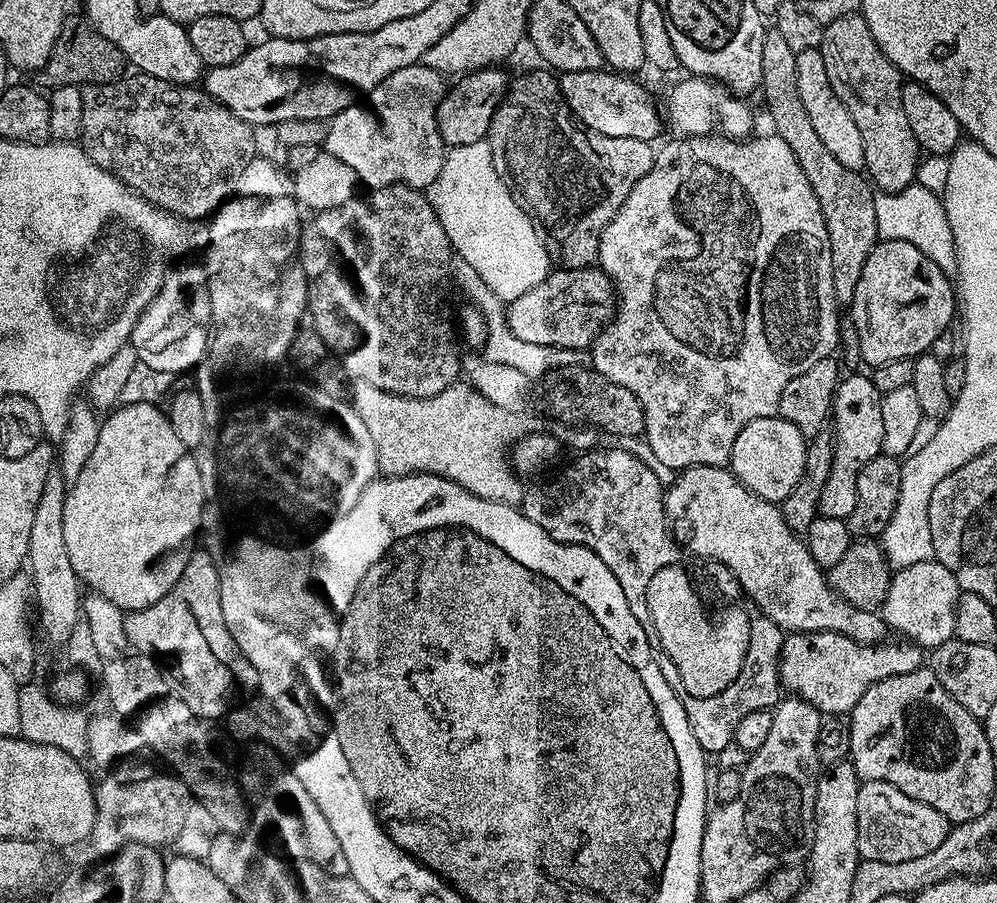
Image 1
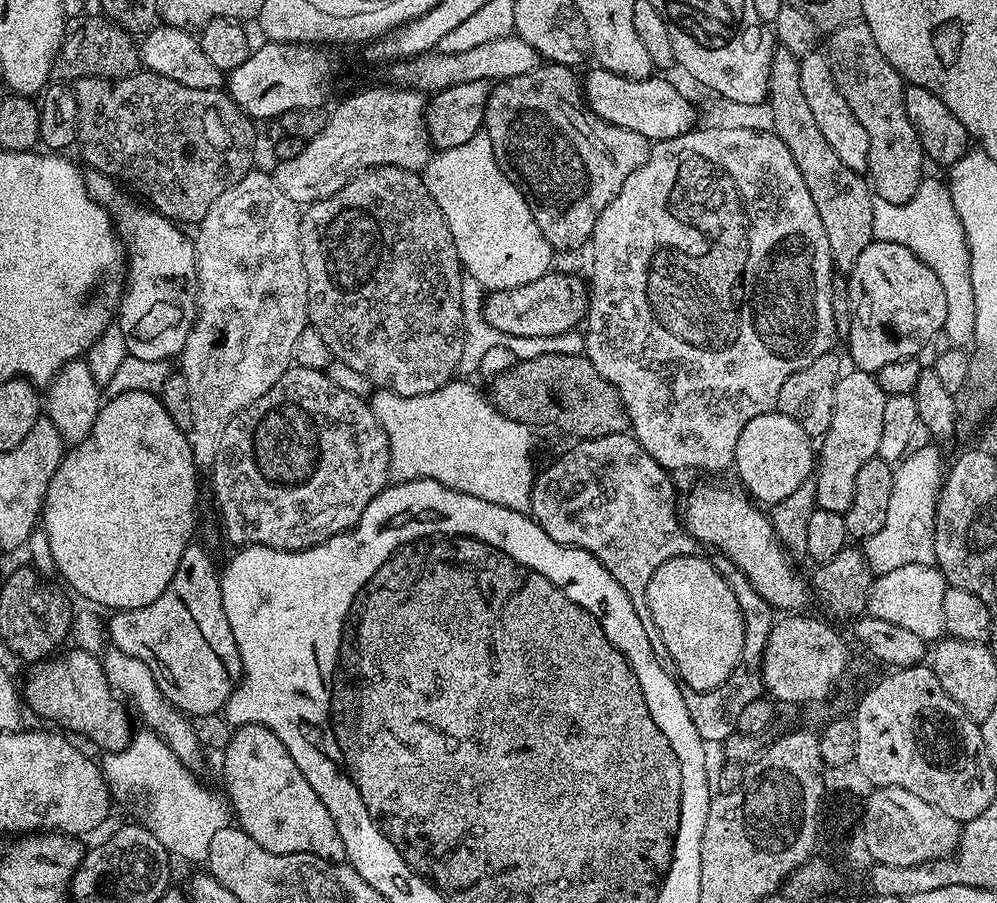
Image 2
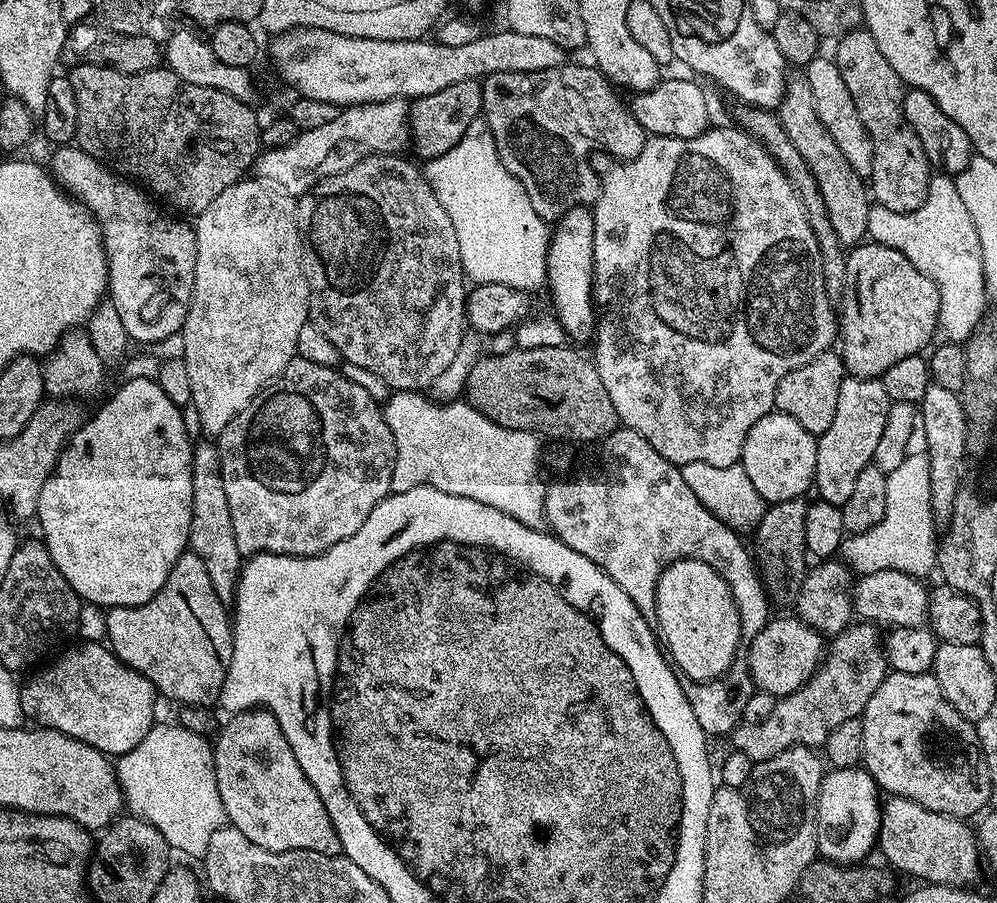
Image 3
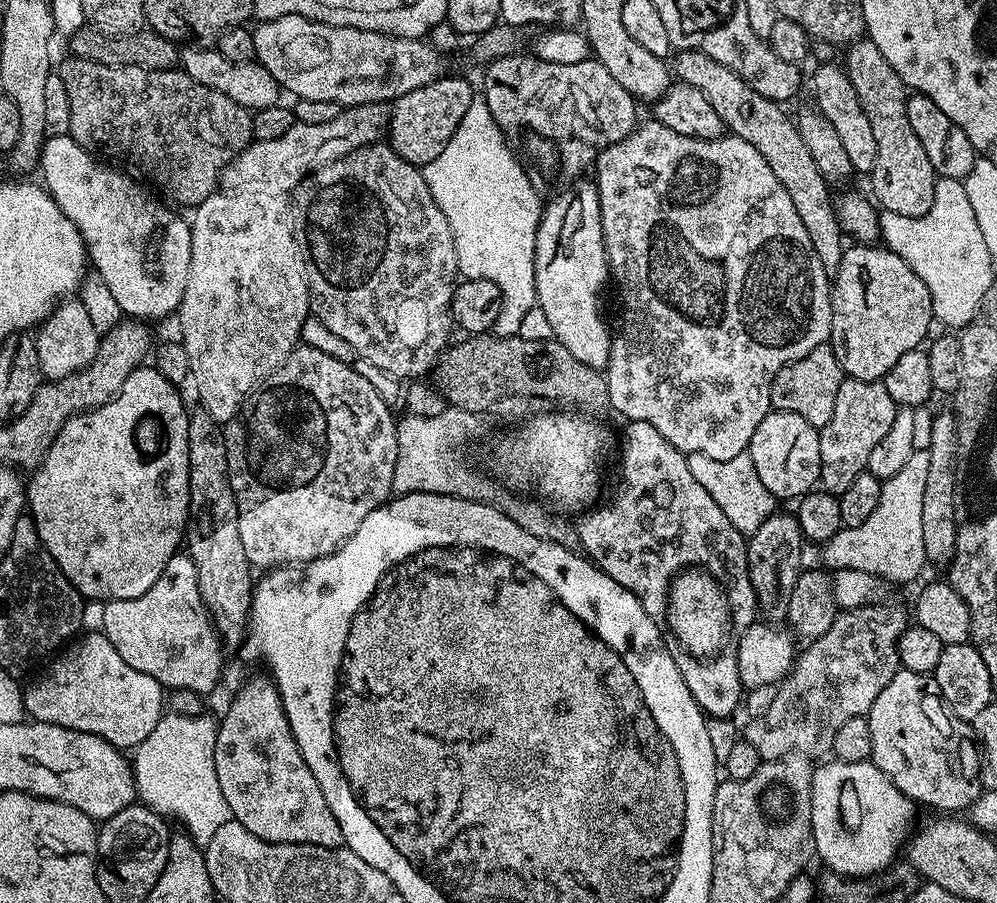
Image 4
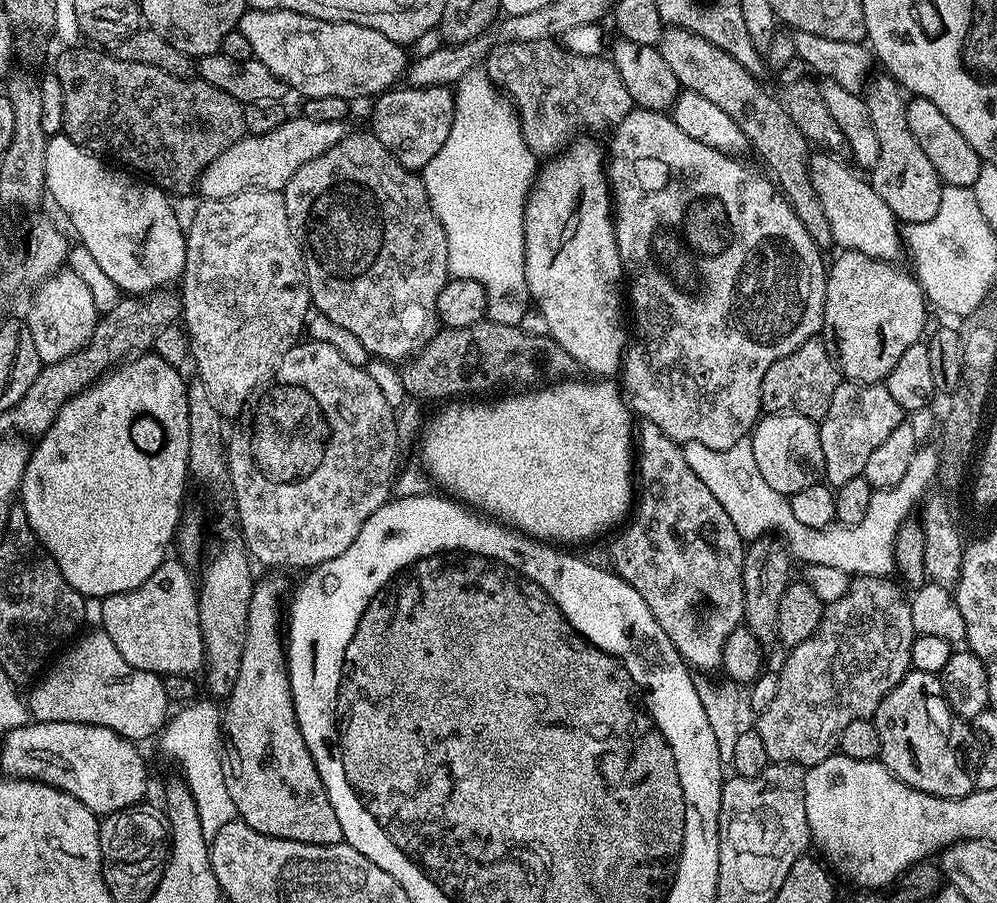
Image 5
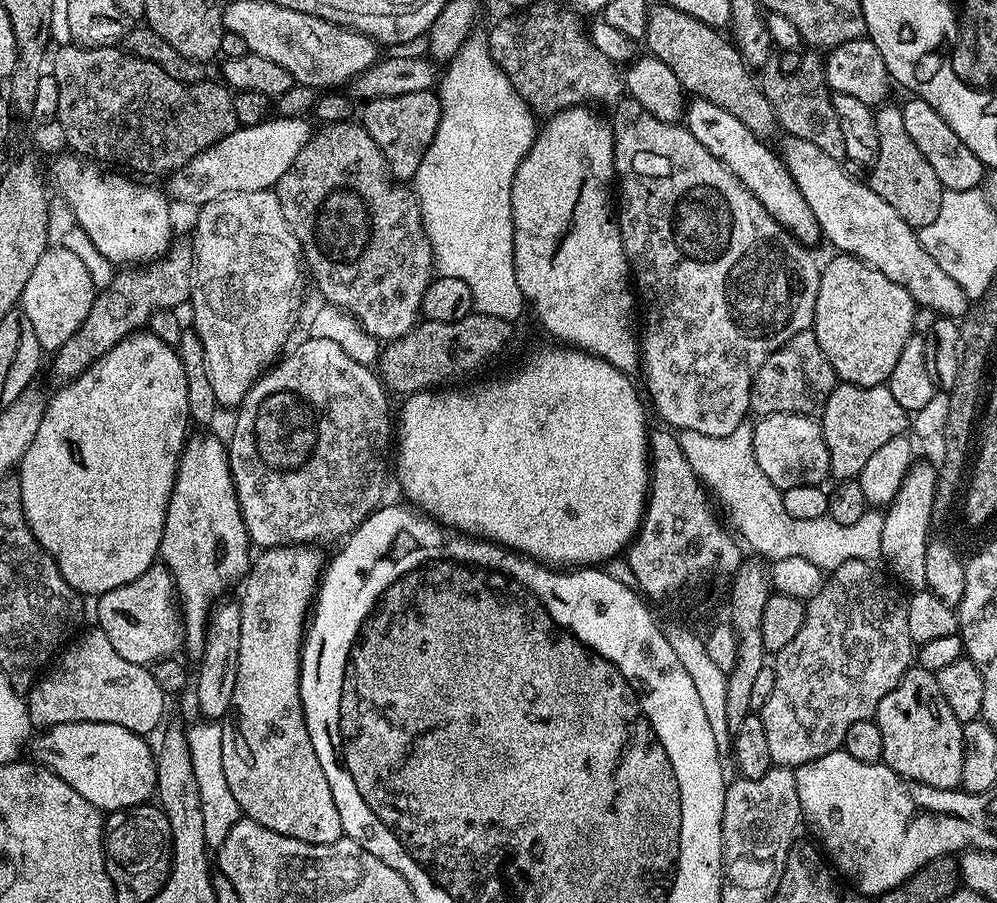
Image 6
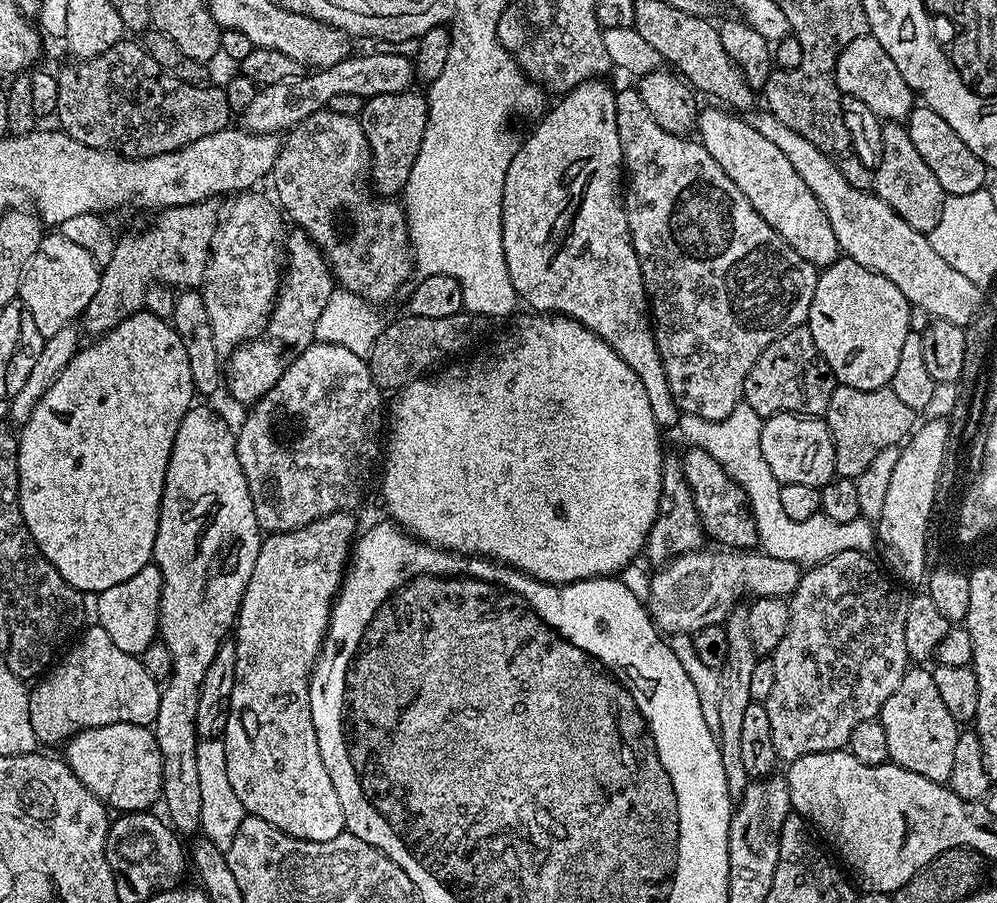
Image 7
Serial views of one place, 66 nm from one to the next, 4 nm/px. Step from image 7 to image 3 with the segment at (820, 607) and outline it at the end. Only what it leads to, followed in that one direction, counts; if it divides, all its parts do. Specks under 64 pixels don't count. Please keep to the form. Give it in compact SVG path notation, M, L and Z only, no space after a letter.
M853 622L843 628L837 636L831 637L815 674L802 687L794 690L794 694L777 699L774 711L771 712L770 718L766 718L766 722L737 724L735 730L730 734L731 747L735 751L746 754L746 758L750 758L754 762L774 758L787 748L819 749L827 742L830 732L837 729L842 722L863 716L866 702L870 702L874 690L878 690L878 686L882 686L889 671L888 659L884 657L881 629L871 622Z

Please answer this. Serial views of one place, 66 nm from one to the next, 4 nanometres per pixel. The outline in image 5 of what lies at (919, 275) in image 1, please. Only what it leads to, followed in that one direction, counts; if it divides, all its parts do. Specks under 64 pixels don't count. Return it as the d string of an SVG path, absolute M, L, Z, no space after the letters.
M847 250L839 253L836 261L826 268L826 302L824 303L824 328L832 335L834 359L840 369L841 377L859 384L878 384L887 381L890 370L898 363L898 358L910 346L921 343L922 326L930 315L920 281L911 271L903 272L895 263L875 260L861 252Z

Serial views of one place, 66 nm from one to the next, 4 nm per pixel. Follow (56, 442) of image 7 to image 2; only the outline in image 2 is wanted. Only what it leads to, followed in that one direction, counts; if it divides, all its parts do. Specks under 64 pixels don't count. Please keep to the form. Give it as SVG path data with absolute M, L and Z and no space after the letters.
M134 390L111 397L101 407L87 438L81 444L69 447L65 451L64 460L58 466L54 478L50 478L50 486L46 490L42 526L51 542L51 554L56 562L55 569L58 573L60 572L61 578L82 599L92 603L89 605L99 606L101 609L108 608L107 610L125 612L131 608L150 606L150 602L154 602L154 598L158 598L158 594L162 594L162 590L170 586L178 570L178 562L182 562L182 554L188 549L188 545L193 543L192 531L196 528L196 475L198 475L198 469L192 457L192 443L189 442L185 429L179 428L174 418L166 414L166 406L162 406L157 393Z

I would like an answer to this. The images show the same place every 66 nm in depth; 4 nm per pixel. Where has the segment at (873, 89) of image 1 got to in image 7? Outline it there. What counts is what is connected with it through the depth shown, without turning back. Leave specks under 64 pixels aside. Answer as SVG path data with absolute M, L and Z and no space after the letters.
M888 122L882 130L882 162L874 170L874 192L880 197L906 226L914 226L914 230L925 234L938 226L938 218L942 218L942 206L946 194L926 166L926 161L918 154L914 141L910 139L907 127L900 122Z

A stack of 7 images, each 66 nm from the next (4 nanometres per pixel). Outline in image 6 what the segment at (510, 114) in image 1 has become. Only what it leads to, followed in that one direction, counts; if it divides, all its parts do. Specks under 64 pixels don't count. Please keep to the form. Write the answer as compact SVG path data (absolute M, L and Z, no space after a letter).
M535 4L519 14L508 14L512 16L498 21L493 26L492 33L487 33L486 36L494 62L499 64L506 78L510 78L514 90L540 118L557 116L568 108L600 106L596 104L615 105L622 96L622 76L619 71L616 73L618 64L606 58L606 55L591 43L585 25L580 25L571 11L555 12L544 4Z

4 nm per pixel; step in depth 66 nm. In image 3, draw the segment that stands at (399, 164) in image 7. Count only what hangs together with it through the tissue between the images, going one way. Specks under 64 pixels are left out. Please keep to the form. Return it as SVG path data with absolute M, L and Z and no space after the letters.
M480 80L454 82L454 86L446 86L446 90L438 90L438 94L426 94L415 97L408 110L408 130L410 144L427 162L446 154L450 146L458 146L458 138L466 134L466 126L474 122L482 112L482 94Z

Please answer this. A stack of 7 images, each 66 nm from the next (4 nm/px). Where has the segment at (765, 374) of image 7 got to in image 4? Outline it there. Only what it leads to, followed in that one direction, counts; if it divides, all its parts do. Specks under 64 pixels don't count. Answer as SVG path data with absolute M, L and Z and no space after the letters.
M831 343L814 346L806 358L798 358L798 362L790 362L778 370L774 382L770 386L770 398L775 411L798 414L798 418L806 418L810 426L822 429L830 422L834 414L834 402L838 399L838 386L842 386L845 374L840 359L834 354Z

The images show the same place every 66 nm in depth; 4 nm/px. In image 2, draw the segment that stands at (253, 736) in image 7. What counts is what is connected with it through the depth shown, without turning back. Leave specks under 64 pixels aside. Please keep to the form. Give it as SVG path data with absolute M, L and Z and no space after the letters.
M242 724L233 731L229 745L222 751L224 757L224 788L228 791L227 803L235 823L262 850L270 850L270 854L314 854L318 858L347 861L346 846L342 846L342 834L338 834L338 826L334 826L334 818L330 818L330 810L314 794L314 786L306 782L302 770L290 758L290 750L282 746L282 738L274 734L265 724Z

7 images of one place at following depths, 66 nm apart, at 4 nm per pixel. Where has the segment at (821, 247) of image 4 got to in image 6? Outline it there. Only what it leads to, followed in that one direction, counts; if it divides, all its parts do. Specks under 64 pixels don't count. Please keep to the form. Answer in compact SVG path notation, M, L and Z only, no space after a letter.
M664 2L661 6L655 5L649 9L644 44L648 46L647 51L651 55L670 67L684 90L693 97L729 110L734 118L745 123L760 139L769 139L768 136L774 130L777 131L776 112L764 96L761 85L754 82L751 69L744 63L735 45L721 31L674 10Z

